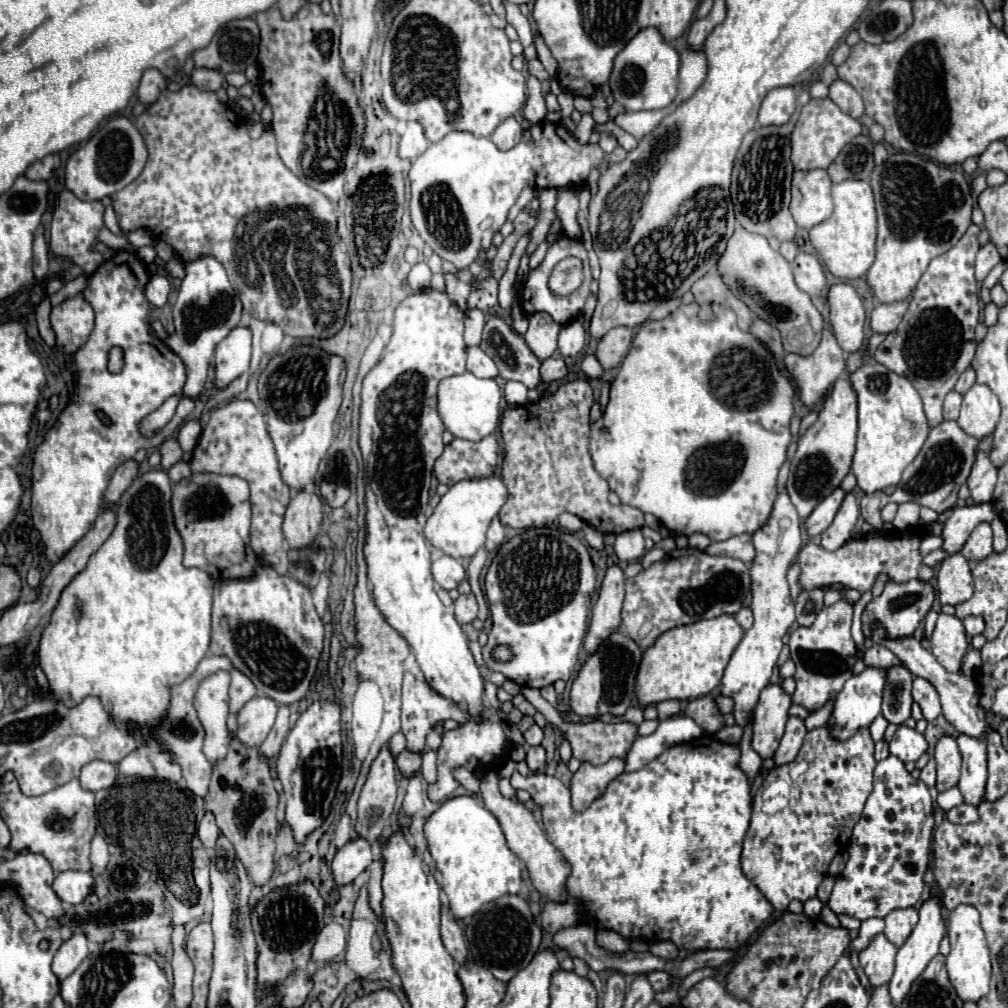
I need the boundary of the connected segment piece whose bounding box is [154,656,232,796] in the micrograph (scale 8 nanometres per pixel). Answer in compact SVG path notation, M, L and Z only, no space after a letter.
M206 656L206 658L198 664L196 672L194 672L190 678L186 678L182 684L178 684L178 686L172 688L172 702L170 702L168 714L166 714L162 726L160 726L158 730L154 730L154 738L160 740L160 742L164 744L164 748L170 750L170 752L176 756L176 762L182 766L186 786L188 786L188 790L192 790L196 796L204 796L204 794L208 792L212 766L210 766L210 762L206 760L206 756L204 756L204 752L202 752L204 728L202 728L202 724L200 724L200 720L198 720L198 716L196 716L196 710L194 710L192 700L194 700L194 694L196 694L196 690L198 690L198 684L200 684L206 676L210 676L210 674L214 674L214 672L218 672L218 670L230 670L230 668L232 668L232 666L230 666L230 660L228 660L228 658L224 658L224 656Z

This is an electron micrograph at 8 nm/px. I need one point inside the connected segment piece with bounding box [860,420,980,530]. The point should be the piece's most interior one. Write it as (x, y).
(944, 463)

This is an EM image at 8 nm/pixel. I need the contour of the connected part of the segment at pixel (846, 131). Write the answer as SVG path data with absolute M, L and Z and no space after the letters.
M812 98L802 108L798 122L794 126L794 132L792 132L792 164L794 164L794 170L828 168L832 164L832 160L838 156L838 152L854 136L858 136L860 130L862 130L862 124L856 118L842 112L830 98L822 98L822 100Z

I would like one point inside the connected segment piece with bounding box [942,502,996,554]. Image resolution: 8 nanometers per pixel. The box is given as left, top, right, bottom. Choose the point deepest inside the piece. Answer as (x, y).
(962, 521)

